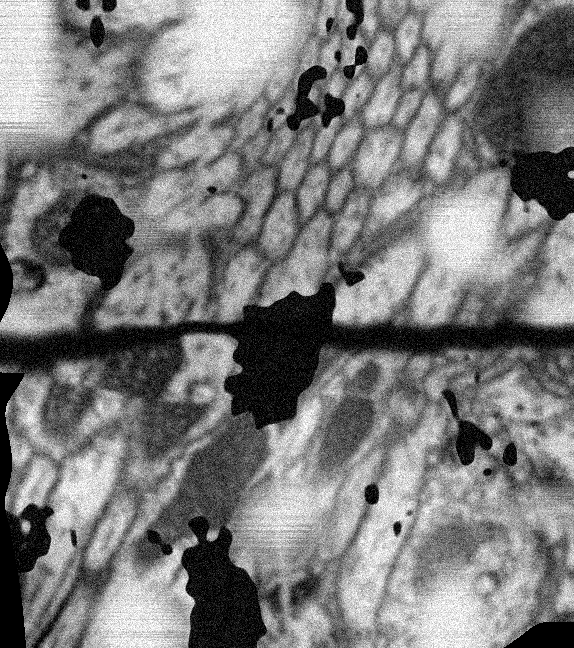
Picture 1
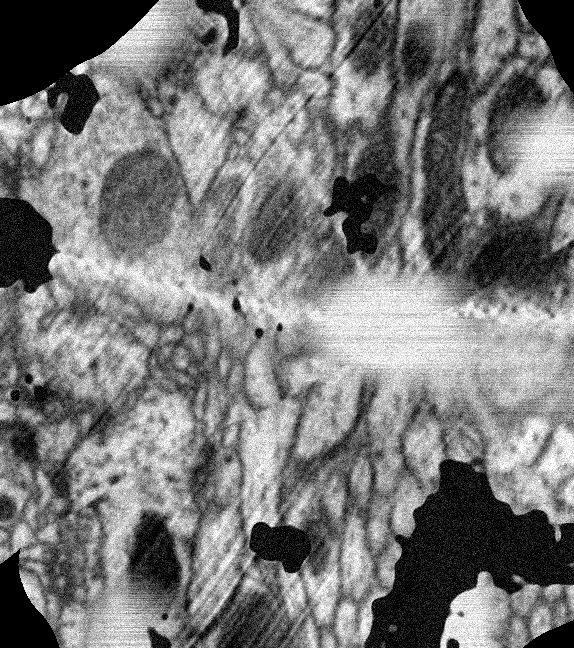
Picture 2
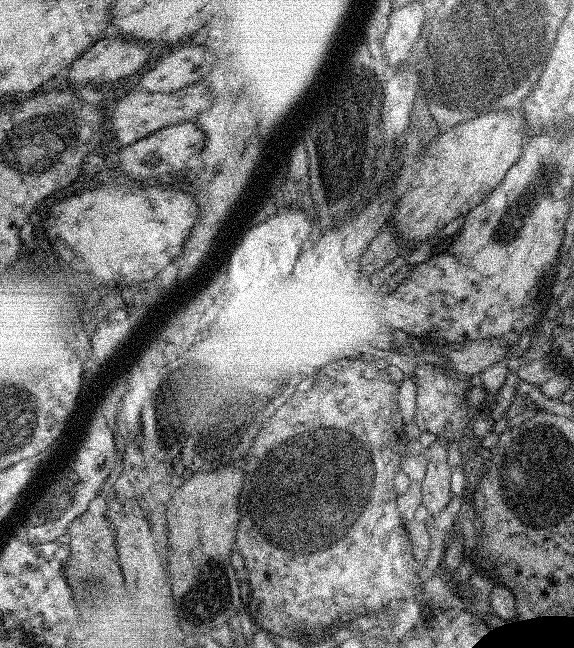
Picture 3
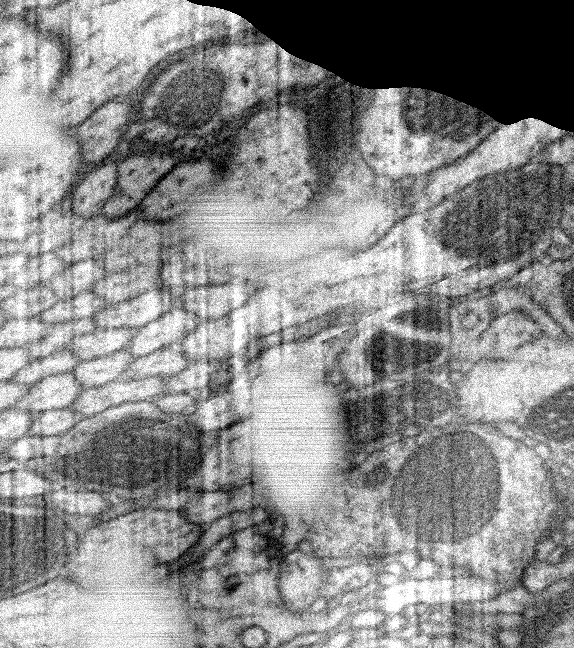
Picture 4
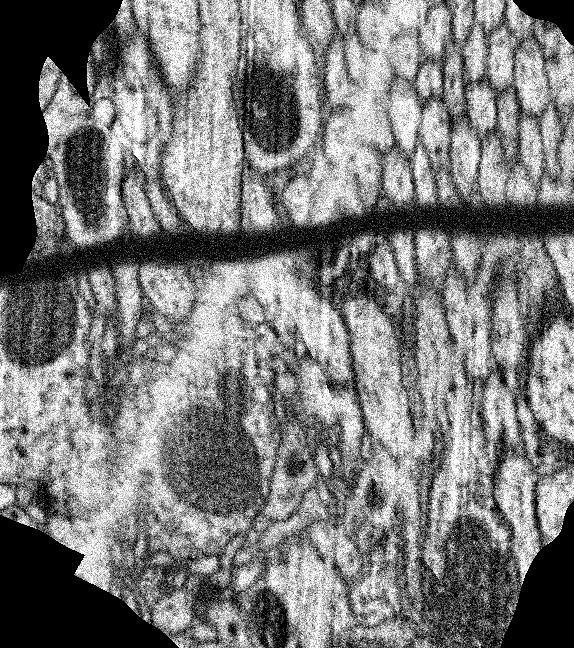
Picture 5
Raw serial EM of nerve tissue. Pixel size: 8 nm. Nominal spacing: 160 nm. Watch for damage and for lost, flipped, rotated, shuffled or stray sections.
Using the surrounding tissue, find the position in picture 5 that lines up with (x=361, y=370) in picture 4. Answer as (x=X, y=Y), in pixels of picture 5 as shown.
(x=364, y=441)

